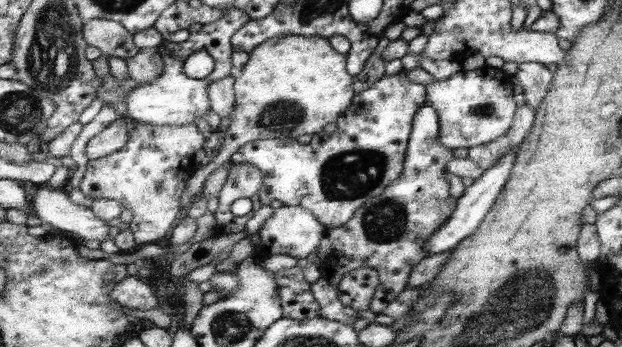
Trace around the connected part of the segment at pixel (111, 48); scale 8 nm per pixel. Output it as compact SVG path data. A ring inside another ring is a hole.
M92 19L84 22L83 32L89 46L100 49L110 57L129 59L140 52L129 33L119 22L110 19Z

